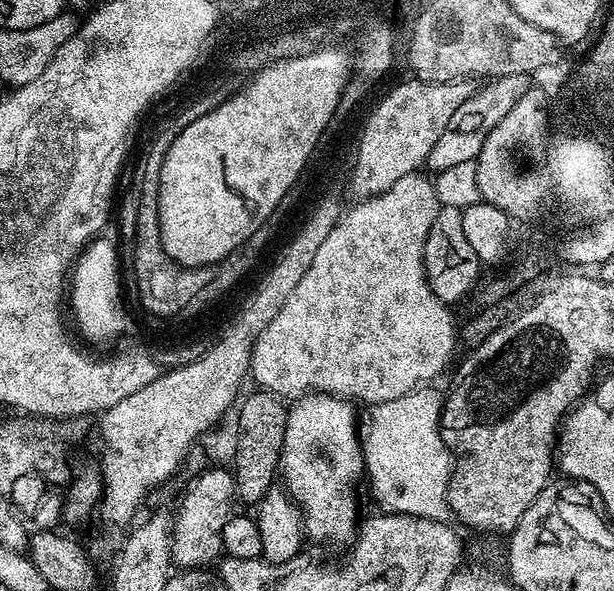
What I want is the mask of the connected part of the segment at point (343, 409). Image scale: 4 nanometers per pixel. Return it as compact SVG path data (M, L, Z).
M314 392L296 397L292 402L295 403L290 403L287 410L284 444L278 464L282 485L295 499L302 513L308 539L336 538L337 541L346 543L357 530L354 482L358 480L359 474L361 478L365 470L363 448L357 433L357 418L355 422L356 407L346 398L334 398L332 394Z

